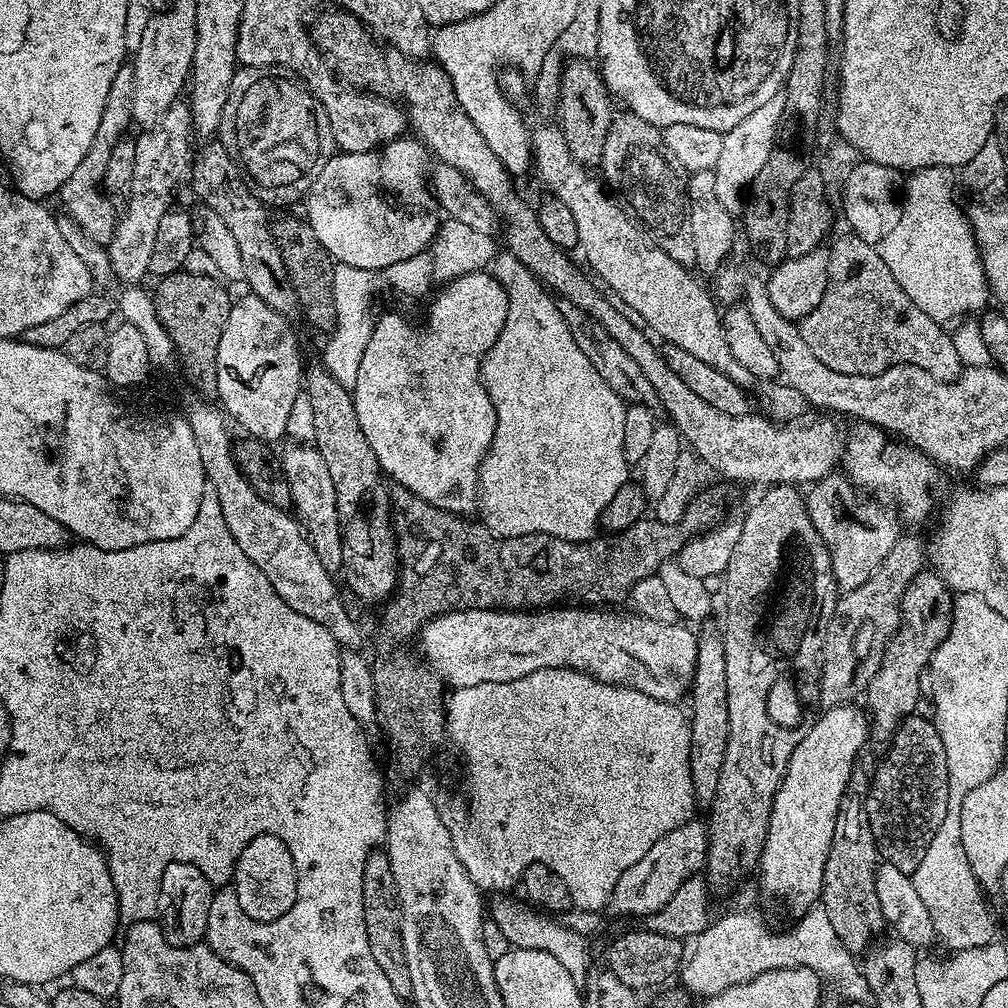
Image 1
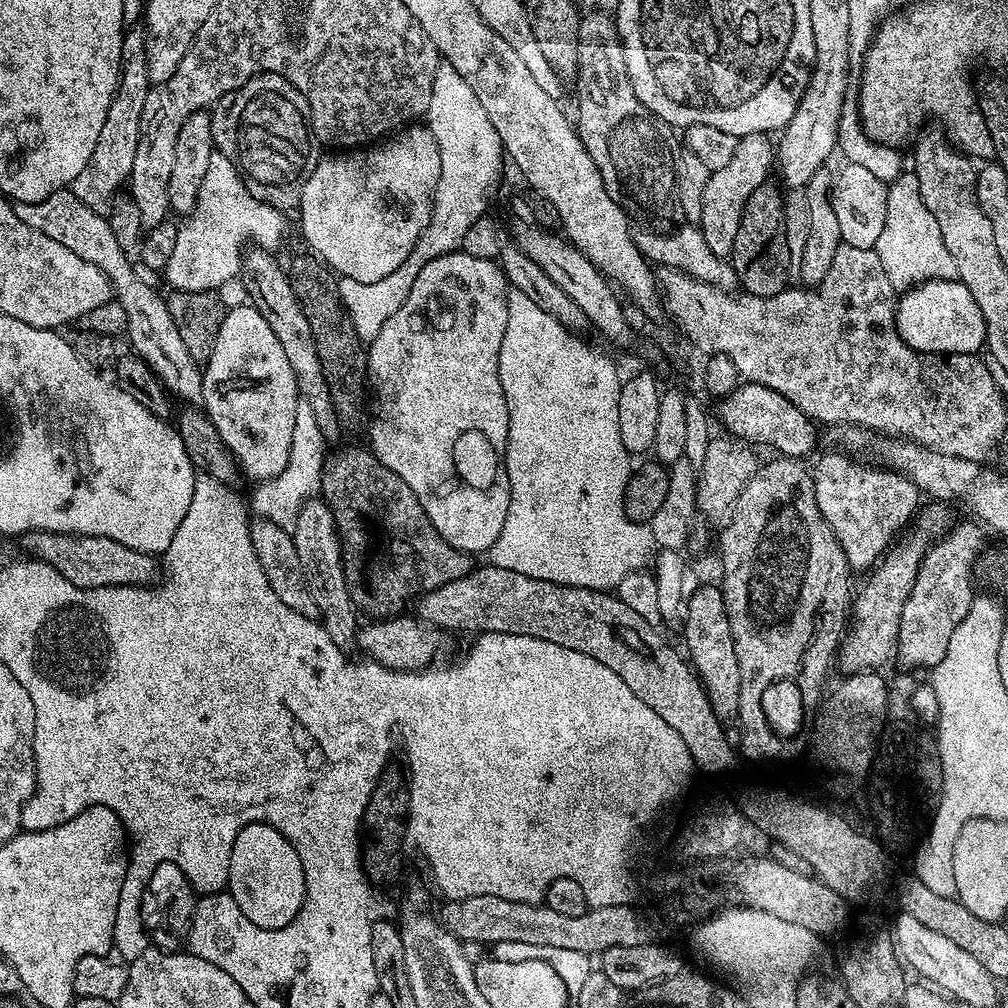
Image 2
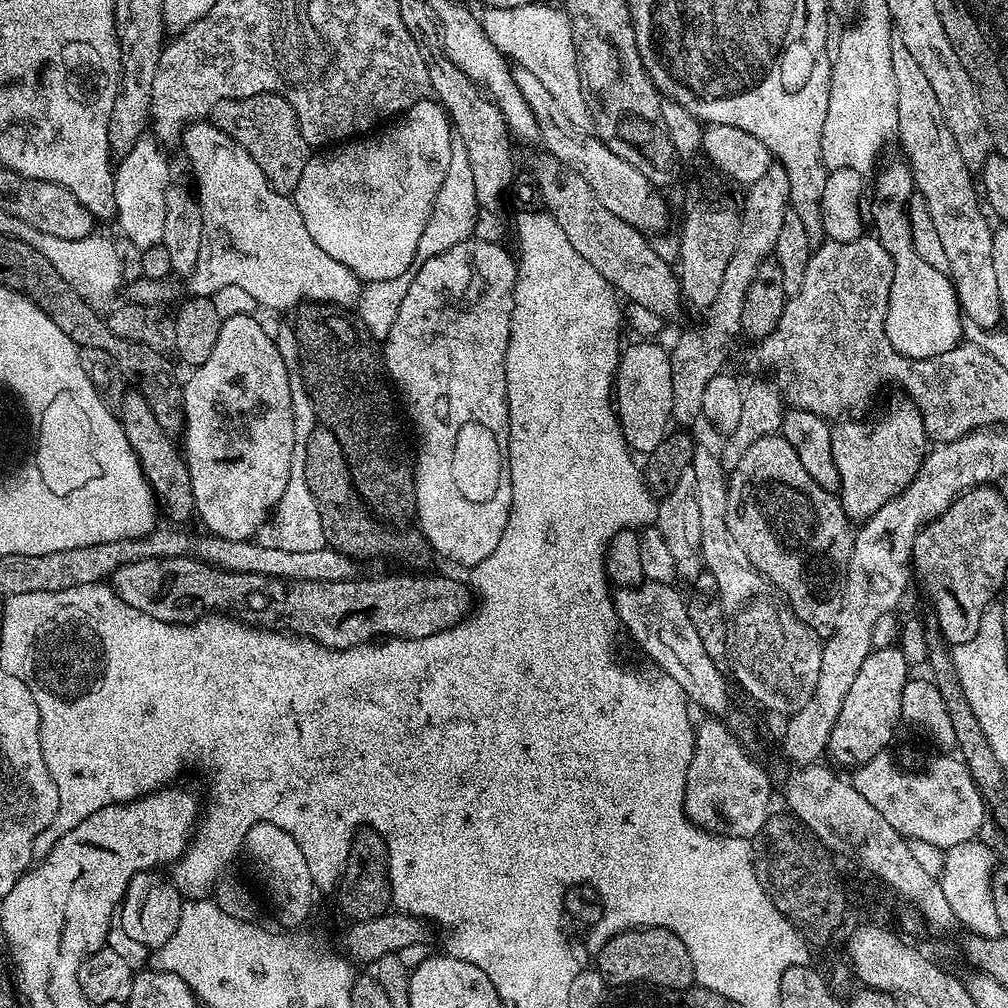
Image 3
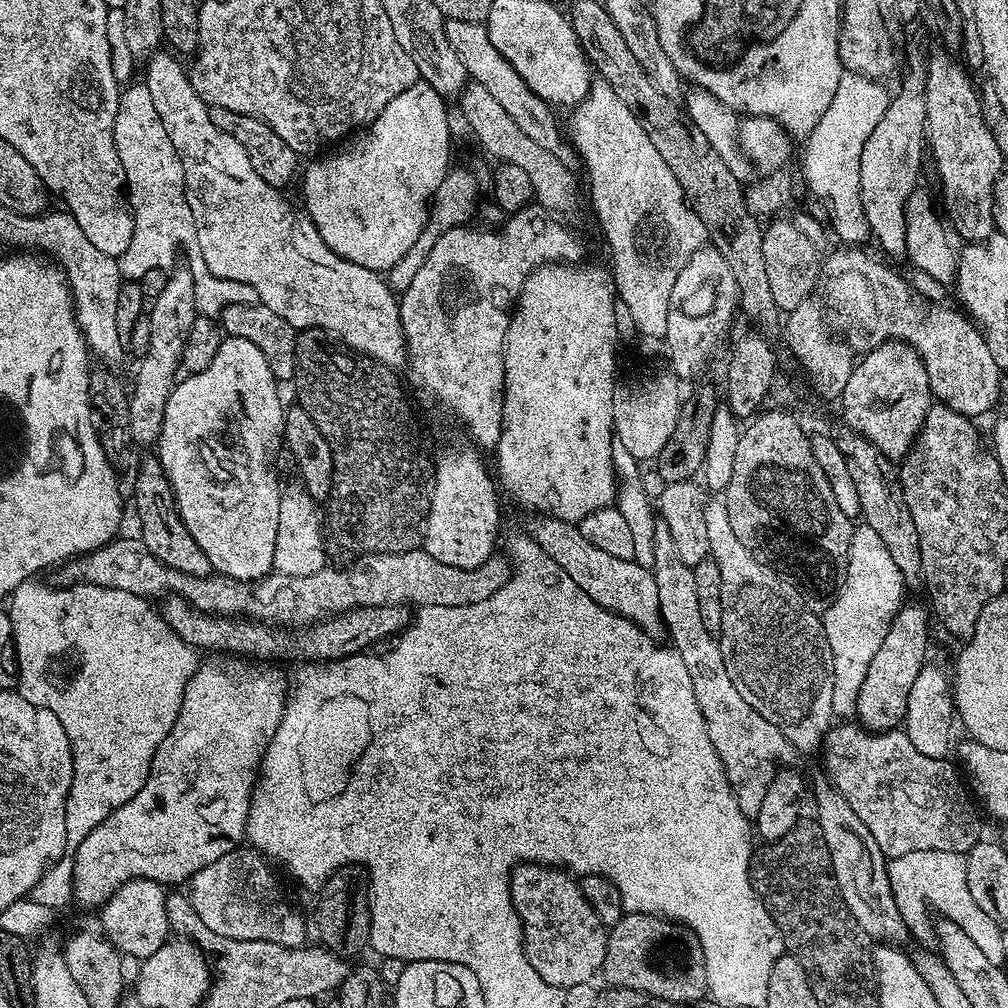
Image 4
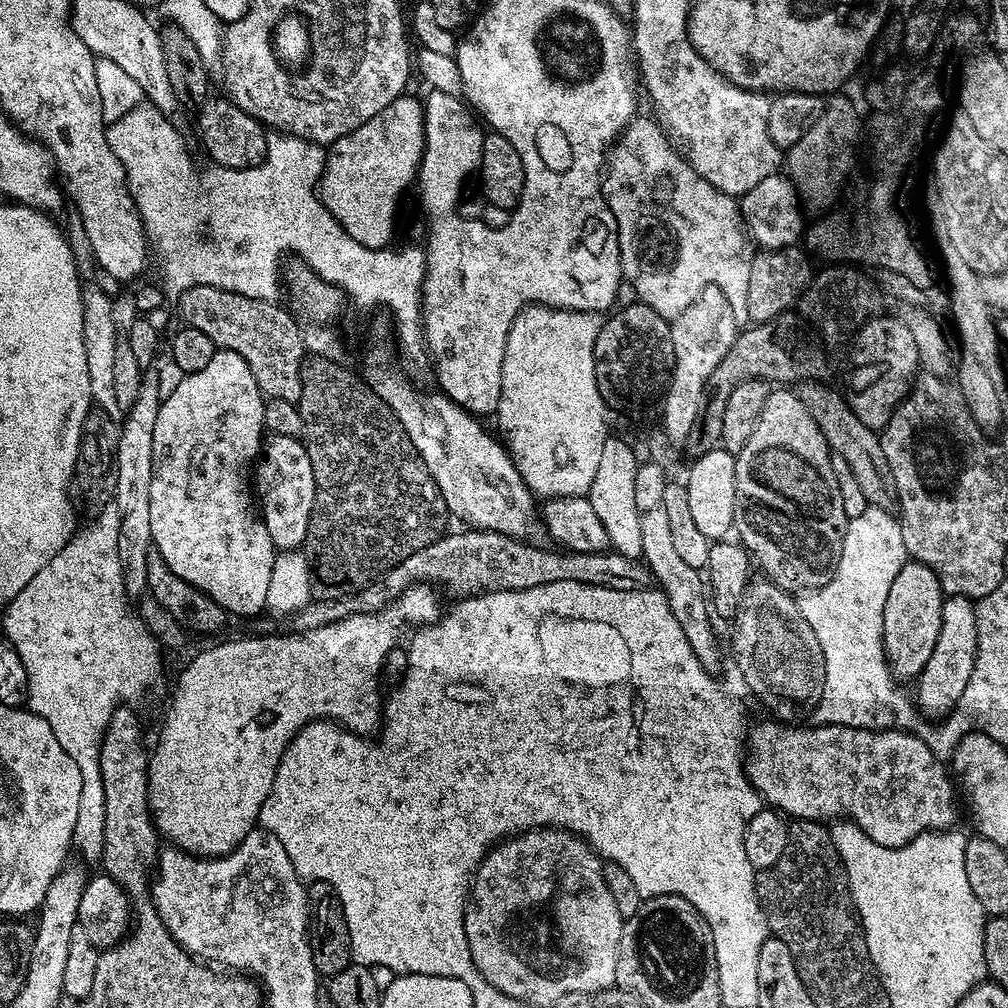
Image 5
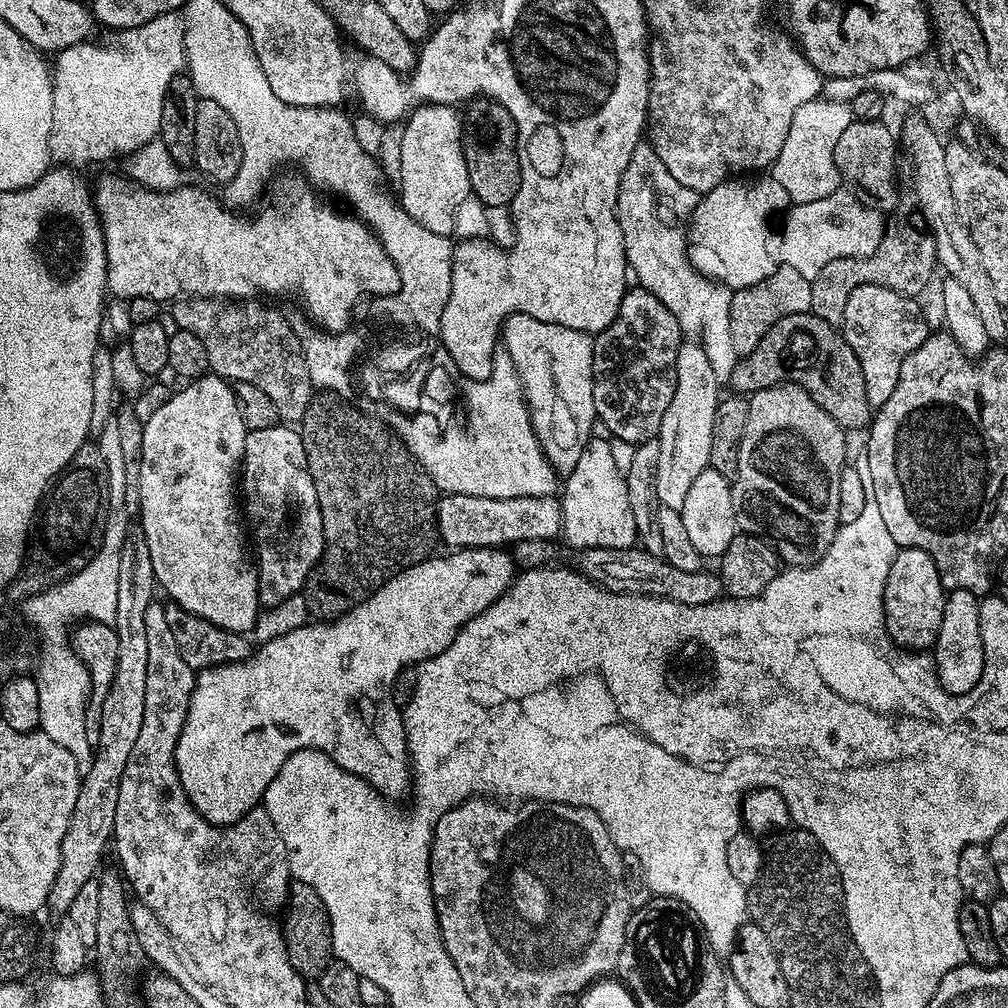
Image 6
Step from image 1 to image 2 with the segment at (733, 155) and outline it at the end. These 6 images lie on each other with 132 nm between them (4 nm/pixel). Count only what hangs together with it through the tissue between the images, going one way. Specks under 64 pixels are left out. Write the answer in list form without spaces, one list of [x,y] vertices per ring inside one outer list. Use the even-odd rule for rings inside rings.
[[[749,132],[741,135],[736,142],[734,158],[722,170],[714,172],[706,182],[702,218],[698,225],[700,233],[706,238],[706,246],[714,250],[714,254],[727,257],[734,246],[734,237],[738,234],[738,222],[742,222],[742,214],[750,194],[758,190],[758,186],[769,179],[768,171],[774,168],[774,144],[762,132]]]

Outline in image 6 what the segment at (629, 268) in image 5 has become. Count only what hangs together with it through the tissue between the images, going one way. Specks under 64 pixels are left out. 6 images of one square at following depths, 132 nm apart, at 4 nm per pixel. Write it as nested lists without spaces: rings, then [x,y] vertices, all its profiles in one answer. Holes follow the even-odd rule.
[[[642,142],[634,150],[634,154],[630,154],[630,166],[626,166],[622,174],[616,199],[616,217],[624,235],[624,253],[628,259],[628,266],[633,267],[638,274],[640,287],[654,294],[654,298],[658,298],[658,302],[662,302],[662,306],[666,306],[666,310],[670,310],[670,314],[678,318],[681,333],[688,335],[689,332],[692,335],[689,337],[696,338],[699,337],[696,336],[699,332],[704,332],[704,337],[699,337],[698,342],[706,350],[706,358],[710,366],[714,366],[717,381],[728,382],[732,379],[732,371],[736,368],[738,359],[734,345],[730,342],[732,292],[721,283],[713,282],[704,276],[689,260],[689,217],[697,201],[698,194],[682,186],[682,182],[678,182],[678,178],[674,178],[674,174],[666,170],[662,158],[658,158],[651,143]]]

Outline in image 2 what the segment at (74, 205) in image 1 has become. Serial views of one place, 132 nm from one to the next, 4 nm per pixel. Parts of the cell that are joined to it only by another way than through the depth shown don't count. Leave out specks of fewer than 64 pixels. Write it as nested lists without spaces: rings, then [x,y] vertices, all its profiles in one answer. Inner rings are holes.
[[[129,27],[124,33],[122,58],[120,59],[120,81],[116,84],[116,96],[106,110],[106,123],[102,134],[98,134],[98,146],[86,162],[86,170],[74,178],[70,190],[94,214],[108,216],[117,193],[121,191],[120,183],[127,181],[134,170],[134,154],[138,154],[138,138],[142,130],[142,110],[146,106],[149,88],[153,87],[150,74],[146,70],[146,42],[143,27]]]

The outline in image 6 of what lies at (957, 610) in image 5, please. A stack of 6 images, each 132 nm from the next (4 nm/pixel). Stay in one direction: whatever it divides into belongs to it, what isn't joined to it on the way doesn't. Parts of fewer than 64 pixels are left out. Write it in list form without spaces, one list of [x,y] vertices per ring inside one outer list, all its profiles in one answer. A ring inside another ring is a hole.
[[[956,590],[945,595],[942,626],[932,648],[939,682],[948,693],[961,696],[981,680],[985,664],[984,636],[980,630],[980,600],[977,593]]]

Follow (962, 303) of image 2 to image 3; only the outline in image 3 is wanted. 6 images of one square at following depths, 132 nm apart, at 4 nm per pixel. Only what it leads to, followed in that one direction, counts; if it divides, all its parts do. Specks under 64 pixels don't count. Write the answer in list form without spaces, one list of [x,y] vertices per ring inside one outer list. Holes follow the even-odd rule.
[[[902,158],[890,160],[882,168],[879,169],[881,172],[874,188],[872,220],[874,235],[882,248],[891,255],[894,266],[890,301],[887,302],[886,336],[892,348],[904,357],[925,360],[952,350],[961,343],[964,315],[951,277],[924,262],[914,249],[908,214],[908,202],[915,193],[912,169]]]

